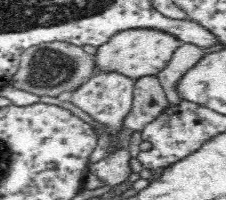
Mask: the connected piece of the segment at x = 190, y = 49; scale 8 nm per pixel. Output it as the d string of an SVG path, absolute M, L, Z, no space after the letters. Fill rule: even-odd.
M182 42L179 47L173 52L169 63L157 73L157 78L163 86L163 91L171 104L181 103L181 97L176 90L176 85L179 79L184 76L186 71L189 71L203 56L204 49L197 45Z

